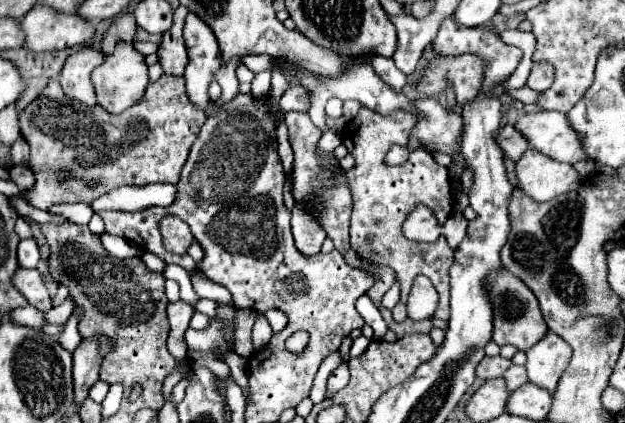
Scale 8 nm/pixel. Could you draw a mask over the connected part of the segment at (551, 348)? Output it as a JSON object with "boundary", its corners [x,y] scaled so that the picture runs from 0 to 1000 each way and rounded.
{"boundary":[[[885,783],[872,792],[856,820],[843,830],[843,891],[846,905],[885,929],[914,849],[914,820]]]}

